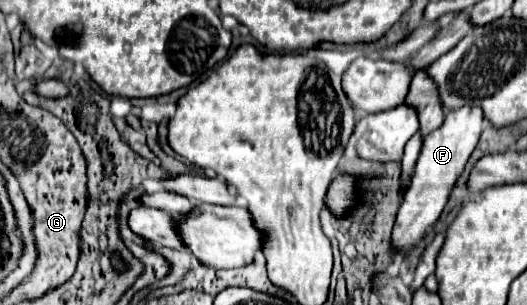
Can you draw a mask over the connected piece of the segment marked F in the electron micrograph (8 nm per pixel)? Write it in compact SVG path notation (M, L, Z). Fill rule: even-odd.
M460 108L456 112L446 112L444 124L436 128L436 132L430 132L424 138L410 188L404 194L404 200L392 230L392 244L400 254L404 254L408 248L420 242L426 234L426 228L436 224L436 220L440 218L440 212L448 200L452 184L456 182L468 156L478 144L482 122L484 122L484 112L480 112L480 108Z

